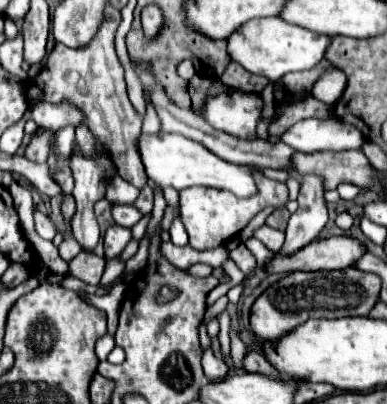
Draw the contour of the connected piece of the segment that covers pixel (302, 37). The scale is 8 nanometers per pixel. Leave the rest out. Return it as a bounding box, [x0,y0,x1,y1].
[228,16,332,82]

